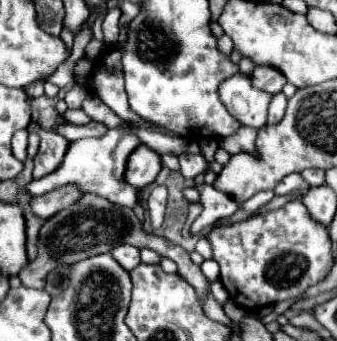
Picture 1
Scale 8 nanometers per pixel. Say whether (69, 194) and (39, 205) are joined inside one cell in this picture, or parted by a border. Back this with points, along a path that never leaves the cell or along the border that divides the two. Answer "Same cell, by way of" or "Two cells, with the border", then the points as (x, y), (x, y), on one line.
Same cell, by way of (54, 203)

